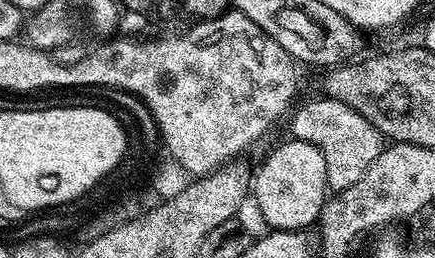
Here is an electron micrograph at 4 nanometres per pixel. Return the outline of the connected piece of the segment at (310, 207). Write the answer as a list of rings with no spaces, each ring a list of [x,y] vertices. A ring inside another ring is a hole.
[[[286,138],[286,143],[281,143],[261,163],[261,168],[256,168],[251,179],[251,199],[257,202],[257,211],[269,222],[268,226],[275,231],[305,231],[309,226],[316,224],[321,218],[321,210],[329,191],[327,181],[327,164],[323,161],[323,153],[315,149],[307,141]]]

